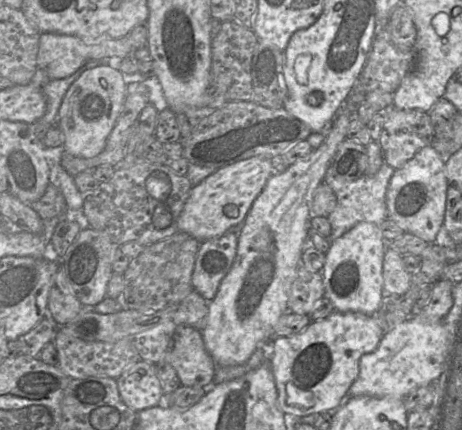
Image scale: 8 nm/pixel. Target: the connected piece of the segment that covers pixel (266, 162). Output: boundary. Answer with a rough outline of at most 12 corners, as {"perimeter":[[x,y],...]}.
{"perimeter":[[272,159],[224,166],[192,187],[178,231],[200,242],[244,223]]}

